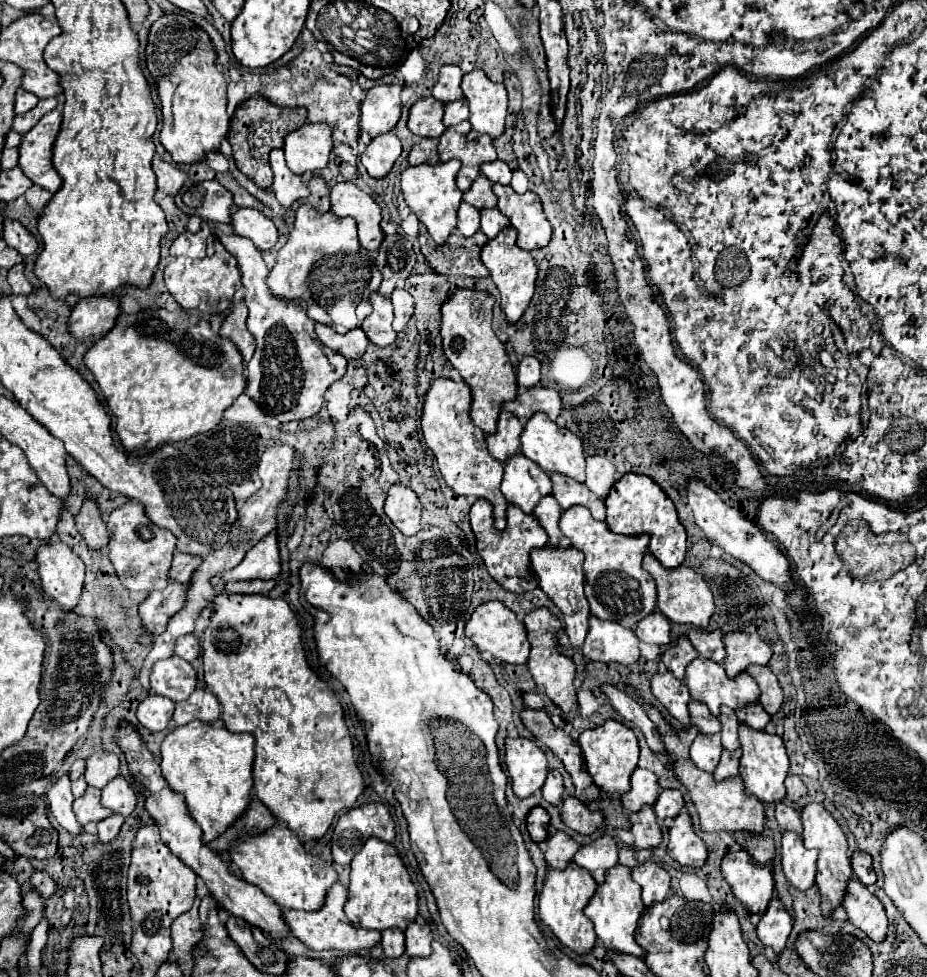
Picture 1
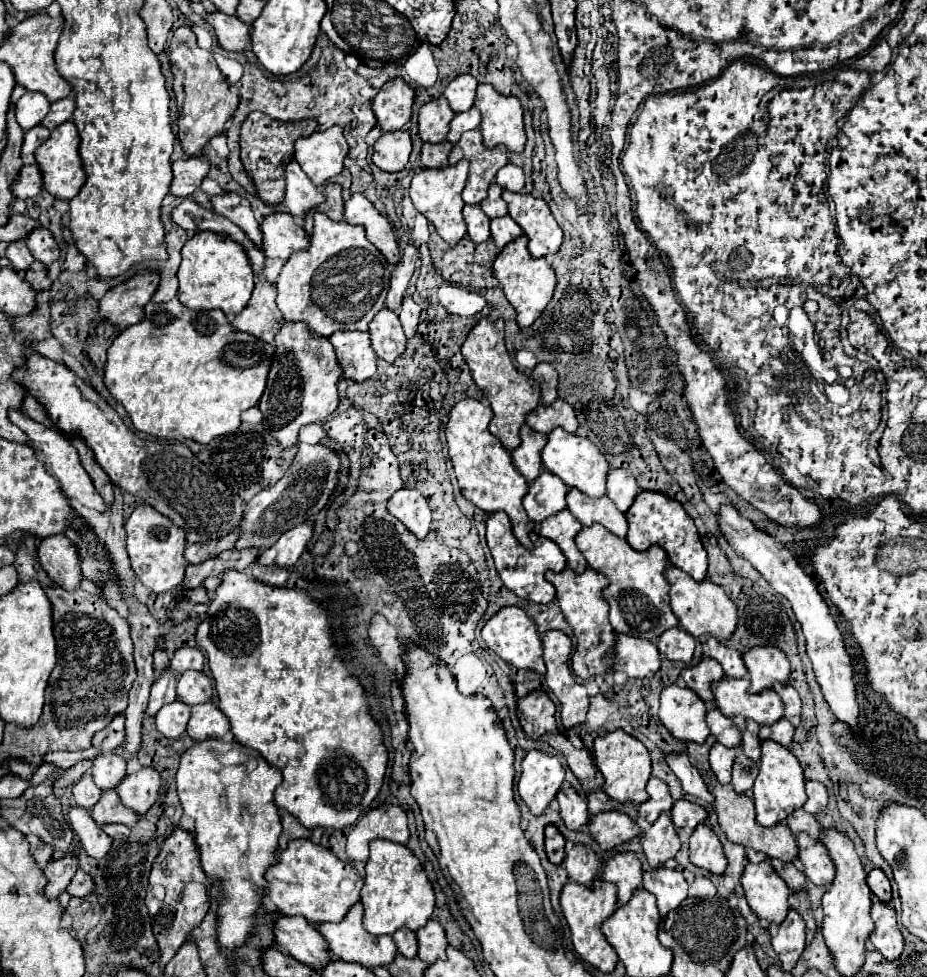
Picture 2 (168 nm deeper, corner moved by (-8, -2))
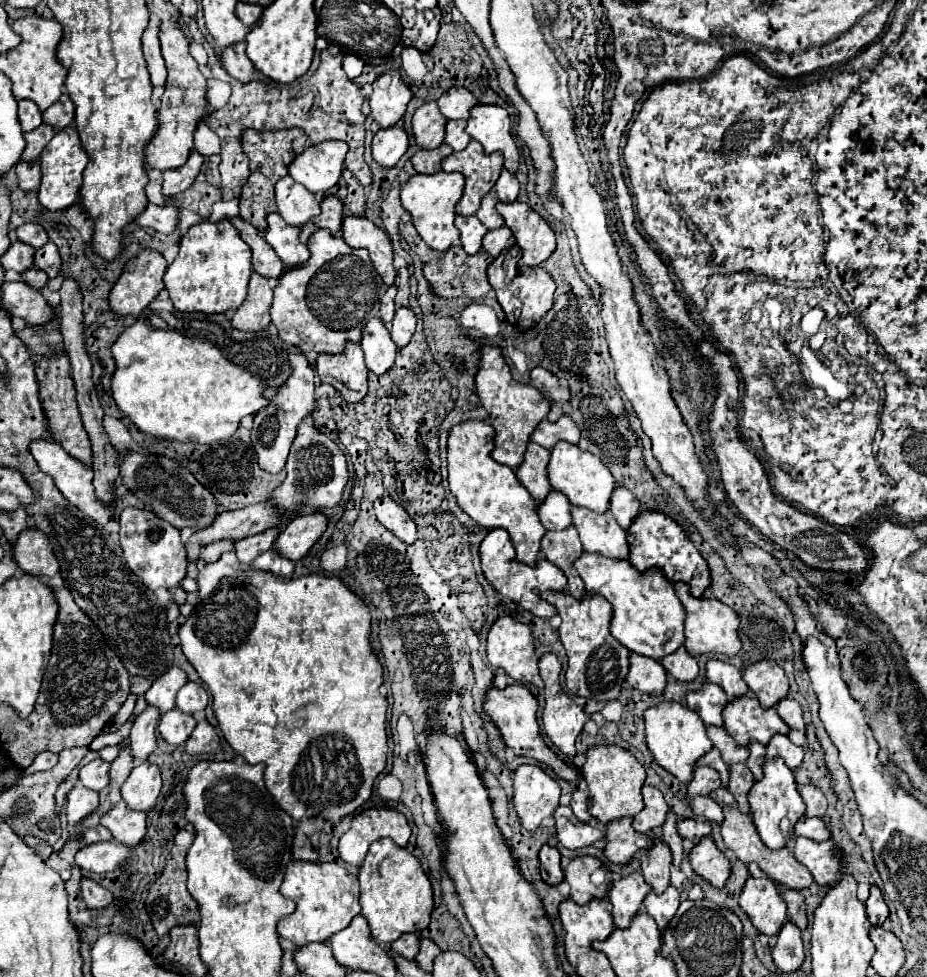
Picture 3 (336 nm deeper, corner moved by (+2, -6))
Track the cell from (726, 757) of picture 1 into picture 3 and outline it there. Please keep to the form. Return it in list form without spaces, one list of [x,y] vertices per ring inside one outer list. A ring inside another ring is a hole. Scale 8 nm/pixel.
[[[736,763],[736,765],[730,765],[730,783],[728,783],[728,789],[730,793],[736,797],[738,801],[738,809],[744,813],[744,815],[750,815],[750,805],[748,805],[748,791],[750,787],[754,785],[754,777],[752,773],[746,769],[744,763]]]

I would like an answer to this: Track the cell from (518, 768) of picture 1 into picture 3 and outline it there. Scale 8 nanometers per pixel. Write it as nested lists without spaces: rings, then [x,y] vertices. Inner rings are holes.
[[[522,765],[514,771],[514,809],[526,829],[538,829],[544,817],[550,817],[560,805],[558,783],[538,765]]]

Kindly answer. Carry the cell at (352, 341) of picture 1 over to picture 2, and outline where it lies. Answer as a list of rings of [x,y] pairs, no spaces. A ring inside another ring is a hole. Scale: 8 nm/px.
[[[338,331],[330,335],[338,363],[344,367],[344,377],[364,381],[376,371],[376,353],[370,345],[370,335],[362,331]]]

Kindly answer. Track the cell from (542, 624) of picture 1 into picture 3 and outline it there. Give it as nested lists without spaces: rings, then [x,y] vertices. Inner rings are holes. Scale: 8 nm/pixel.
[[[546,653],[540,657],[540,677],[544,679],[544,697],[546,697],[546,707],[542,711],[542,725],[544,725],[544,733],[550,737],[552,745],[558,747],[566,757],[574,757],[576,755],[574,743],[590,717],[560,687],[560,669],[562,669],[562,665],[554,653]]]

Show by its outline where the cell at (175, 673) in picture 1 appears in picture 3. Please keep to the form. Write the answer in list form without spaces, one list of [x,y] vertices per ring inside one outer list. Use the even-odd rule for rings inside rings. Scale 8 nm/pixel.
[[[188,681],[180,691],[178,691],[178,697],[176,697],[176,707],[184,713],[198,713],[198,711],[204,711],[208,705],[208,693],[204,691],[202,685],[198,683],[192,683]]]

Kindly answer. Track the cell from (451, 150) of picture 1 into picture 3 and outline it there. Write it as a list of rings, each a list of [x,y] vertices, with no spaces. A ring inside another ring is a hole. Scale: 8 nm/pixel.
[[[470,141],[464,151],[452,153],[442,161],[444,171],[458,171],[466,177],[466,189],[456,205],[458,215],[474,215],[482,197],[494,187],[502,171],[502,153],[484,153],[478,141]]]

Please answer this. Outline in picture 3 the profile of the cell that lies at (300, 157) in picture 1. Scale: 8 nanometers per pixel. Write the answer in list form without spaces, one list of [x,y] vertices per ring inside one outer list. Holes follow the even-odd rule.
[[[344,141],[318,143],[292,161],[290,175],[312,193],[326,193],[338,185],[346,153],[348,145]]]

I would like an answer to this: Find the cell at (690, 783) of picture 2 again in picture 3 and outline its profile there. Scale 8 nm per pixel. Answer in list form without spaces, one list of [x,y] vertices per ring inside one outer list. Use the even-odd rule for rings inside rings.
[[[696,797],[696,799],[692,799],[690,803],[692,803],[690,809],[692,809],[698,817],[702,817],[702,819],[706,819],[706,821],[710,821],[710,823],[716,823],[716,825],[720,825],[720,823],[724,821],[724,815],[722,815],[720,805],[718,805],[716,801],[712,801],[710,797]]]

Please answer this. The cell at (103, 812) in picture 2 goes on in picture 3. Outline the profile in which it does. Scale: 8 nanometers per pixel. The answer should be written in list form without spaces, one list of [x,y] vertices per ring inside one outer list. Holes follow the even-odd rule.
[[[120,801],[110,813],[106,813],[100,819],[100,825],[110,829],[116,841],[130,847],[142,843],[146,837],[146,813],[128,809],[124,801]]]

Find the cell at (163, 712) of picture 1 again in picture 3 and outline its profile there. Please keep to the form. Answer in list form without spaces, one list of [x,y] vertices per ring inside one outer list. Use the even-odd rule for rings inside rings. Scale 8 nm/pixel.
[[[172,709],[170,713],[164,713],[158,725],[158,731],[162,739],[170,745],[182,745],[188,741],[196,727],[196,719],[192,715],[184,715],[180,709]]]

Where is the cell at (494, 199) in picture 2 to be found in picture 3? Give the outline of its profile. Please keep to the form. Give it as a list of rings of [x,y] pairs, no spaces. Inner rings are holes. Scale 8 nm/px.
[[[492,189],[484,199],[482,199],[482,207],[478,209],[476,217],[488,227],[488,229],[496,229],[496,227],[502,227],[504,225],[504,219],[500,217],[500,213],[496,211],[496,203],[498,203],[498,197],[496,197],[496,191]]]

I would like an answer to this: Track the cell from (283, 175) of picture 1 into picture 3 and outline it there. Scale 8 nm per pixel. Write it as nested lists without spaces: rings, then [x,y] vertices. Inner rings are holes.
[[[290,175],[276,183],[276,205],[280,217],[294,227],[302,227],[306,221],[320,215],[320,203],[316,197],[304,185],[292,181]]]

